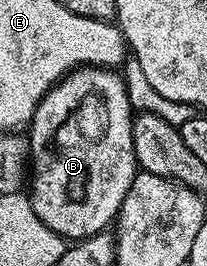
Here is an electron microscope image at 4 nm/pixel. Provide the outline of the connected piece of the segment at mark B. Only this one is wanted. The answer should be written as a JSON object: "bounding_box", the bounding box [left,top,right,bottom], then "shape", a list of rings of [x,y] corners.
{"bounding_box":[27,67,139,241],"shape":[[[78,67],[45,94],[33,114],[27,135],[31,156],[31,186],[27,198],[39,221],[66,241],[80,241],[102,234],[108,228],[105,226],[116,220],[123,197],[127,197],[127,189],[131,189],[131,181],[139,170],[133,144],[135,108],[129,101],[129,88],[124,78],[117,74],[108,67]]]}

